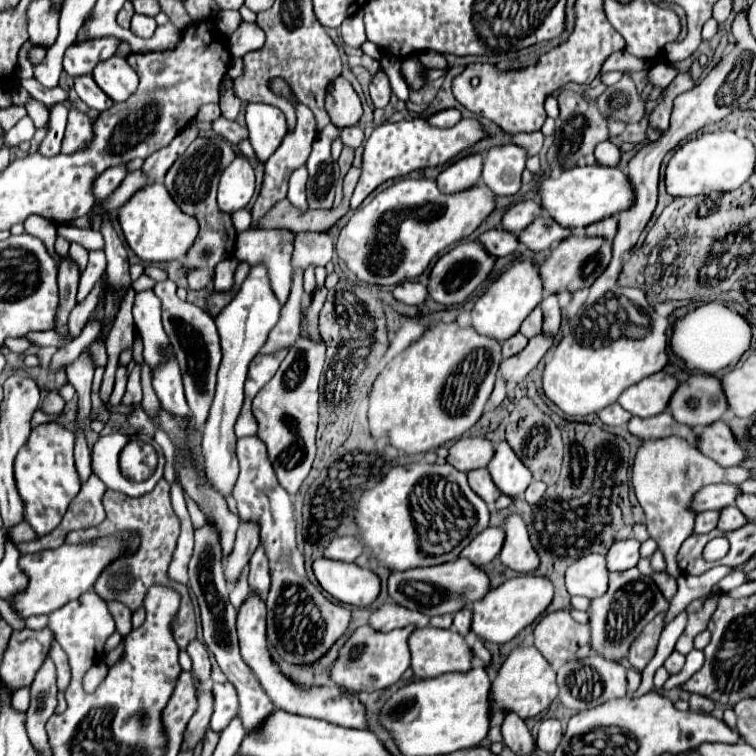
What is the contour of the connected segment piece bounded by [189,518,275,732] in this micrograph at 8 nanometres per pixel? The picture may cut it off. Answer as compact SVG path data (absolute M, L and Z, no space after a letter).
M205 518L205 524L195 530L195 550L189 562L189 588L197 596L199 610L201 610L201 624L203 624L203 638L207 648L215 654L217 664L229 678L229 682L237 688L239 694L239 716L243 720L245 730L257 728L273 710L273 702L263 692L257 676L251 672L251 668L241 660L239 644L237 644L237 632L235 632L235 608L229 602L227 584L223 578L223 552L221 552L221 540L217 538L217 526Z

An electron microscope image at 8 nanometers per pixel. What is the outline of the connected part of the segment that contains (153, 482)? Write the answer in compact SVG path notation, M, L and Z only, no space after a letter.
M109 434L109 436L101 436L91 452L91 466L93 466L93 474L97 474L103 484L115 492L127 494L127 496L145 496L145 492L151 492L157 486L157 480L163 478L163 470L165 470L165 456L160 446L153 438L147 436L139 436L141 440L149 442L158 456L157 470L149 480L143 482L131 482L127 480L121 472L119 472L119 452L123 450L123 446L127 444L127 436L125 434Z

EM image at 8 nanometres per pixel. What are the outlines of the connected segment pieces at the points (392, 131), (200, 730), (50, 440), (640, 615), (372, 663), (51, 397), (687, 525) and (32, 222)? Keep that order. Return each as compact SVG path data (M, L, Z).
M421 118L377 126L363 148L361 176L359 176L359 182L357 182L355 192L351 196L351 210L355 210L383 182L405 176L413 170L441 166L441 164L449 162L453 156L457 156L459 152L463 152L465 148L485 140L487 136L489 134L485 132L483 124L475 118L463 118L453 128L431 128Z
M201 690L199 700L201 700L201 702L197 704L195 714L191 716L191 720L187 722L187 728L185 728L185 732L183 732L181 752L193 750L193 748L201 742L205 730L209 728L209 718L211 718L211 710L213 710L213 696L211 696L211 690Z
M41 424L31 430L29 440L21 448L15 460L15 482L21 498L25 500L25 520L33 526L39 536L55 530L81 488L77 470L73 464L73 432L59 424Z
M637 568L625 570L625 572L613 572L609 578L609 590L591 600L591 606L587 610L589 614L589 628L591 628L591 652L595 656L601 656L605 660L621 662L635 638L641 634L641 630L661 612L667 612L669 602L659 592L657 584L651 578L645 578L639 574Z
M369 624L359 626L339 648L339 656L329 670L331 682L343 688L349 688L353 692L387 690L409 668L409 662L411 662L411 654L407 648L409 632L413 632L411 626L401 630L391 630L391 632L377 632L375 628L369 628Z
M53 390L53 392L49 392L49 394L47 394L47 398L43 400L41 410L43 410L45 414L55 416L55 414L59 414L59 412L63 410L63 406L65 406L65 400L63 400L63 398Z
M669 436L661 440L645 440L641 444L633 462L631 482L633 482L635 496L645 512L647 530L651 538L659 544L659 550L665 554L667 574L675 578L681 576L675 556L683 540L693 534L693 526L695 526L695 512L691 510L693 496L707 484L717 484L717 482L741 484L749 476L751 474L741 466L723 468L717 462L709 460L707 456L701 456L697 448L693 448L685 438L679 438L679 436Z
M29 216L29 220L25 220L25 230L29 234L40 238L45 244L48 252L54 256L56 241L56 224L54 222L47 222L41 220L41 216Z

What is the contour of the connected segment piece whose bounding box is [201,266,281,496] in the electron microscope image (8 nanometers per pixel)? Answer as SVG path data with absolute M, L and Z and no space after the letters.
M257 266L251 268L247 280L243 282L241 290L237 296L221 310L217 316L215 324L219 330L221 338L221 350L223 350L223 360L217 372L217 392L209 410L209 420L205 422L205 428L201 432L201 446L203 446L203 456L205 456L205 470L207 478L213 484L215 490L219 490L223 496L231 494L233 484L239 474L237 466L237 456L235 456L235 432L233 424L239 416L241 404L243 404L243 382L247 378L247 366L255 358L257 350L263 346L269 330L277 324L279 320L279 310L281 304L273 296L269 288L269 280L265 280L265 268Z

